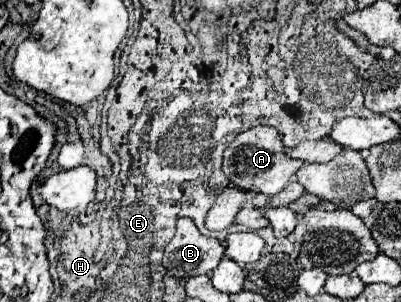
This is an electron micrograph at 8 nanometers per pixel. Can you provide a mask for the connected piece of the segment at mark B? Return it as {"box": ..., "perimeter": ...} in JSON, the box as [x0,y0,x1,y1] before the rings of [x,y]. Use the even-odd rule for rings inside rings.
{"box":[163,218,225,278],"perimeter":[[[191,218],[177,220],[177,232],[169,246],[165,246],[163,266],[175,278],[191,278],[193,274],[211,274],[221,258],[225,246],[211,236],[203,236]]]}

